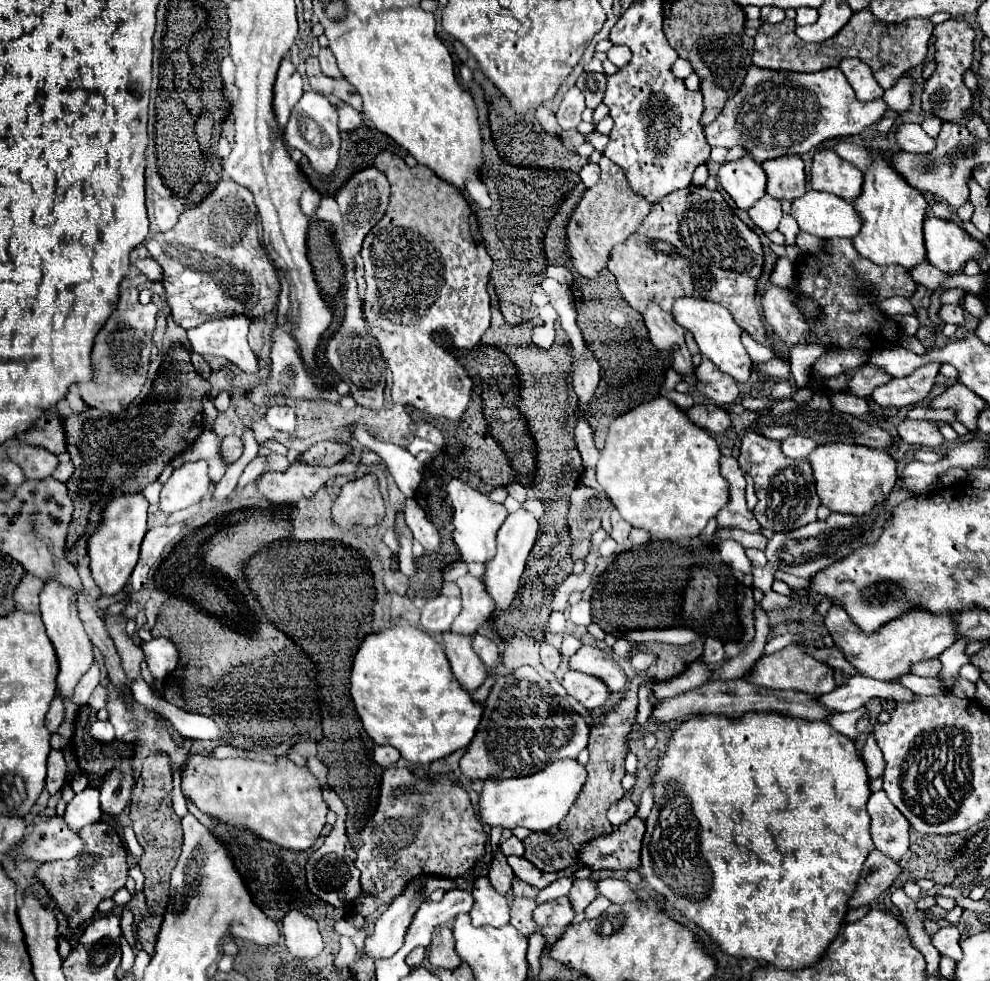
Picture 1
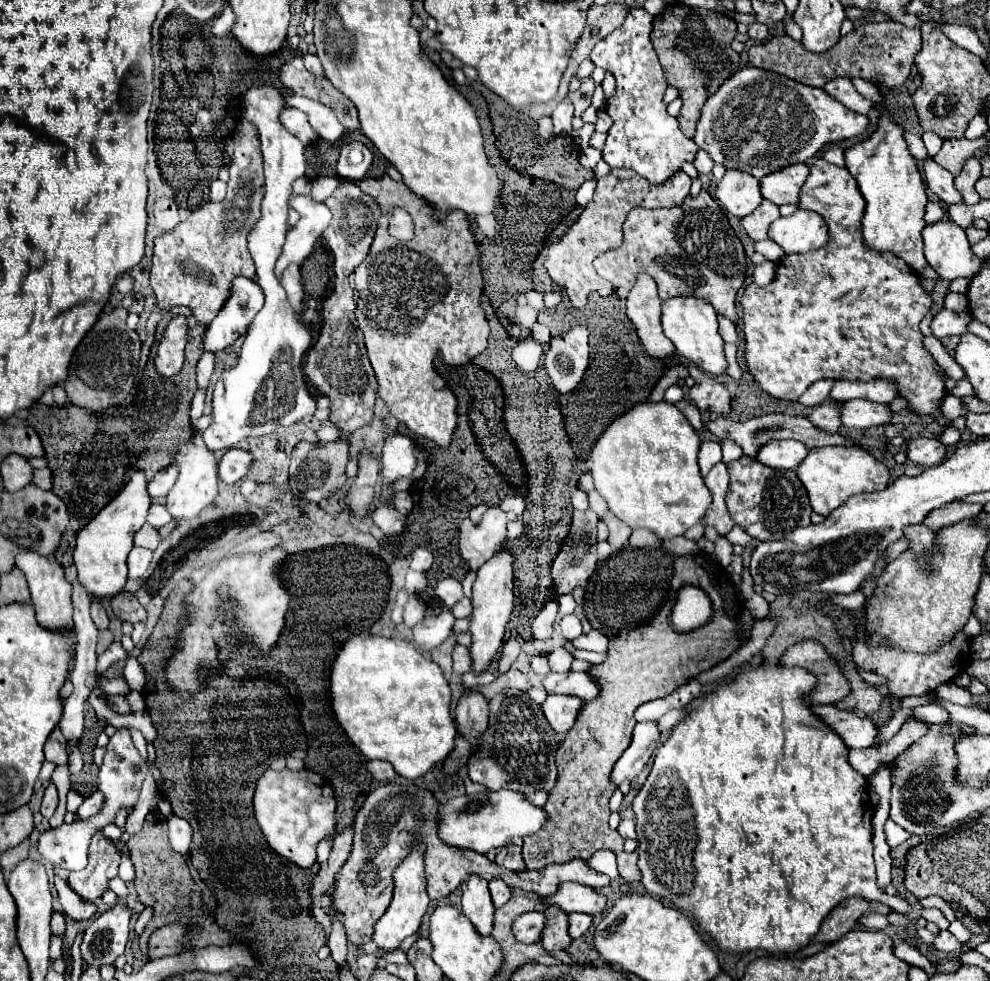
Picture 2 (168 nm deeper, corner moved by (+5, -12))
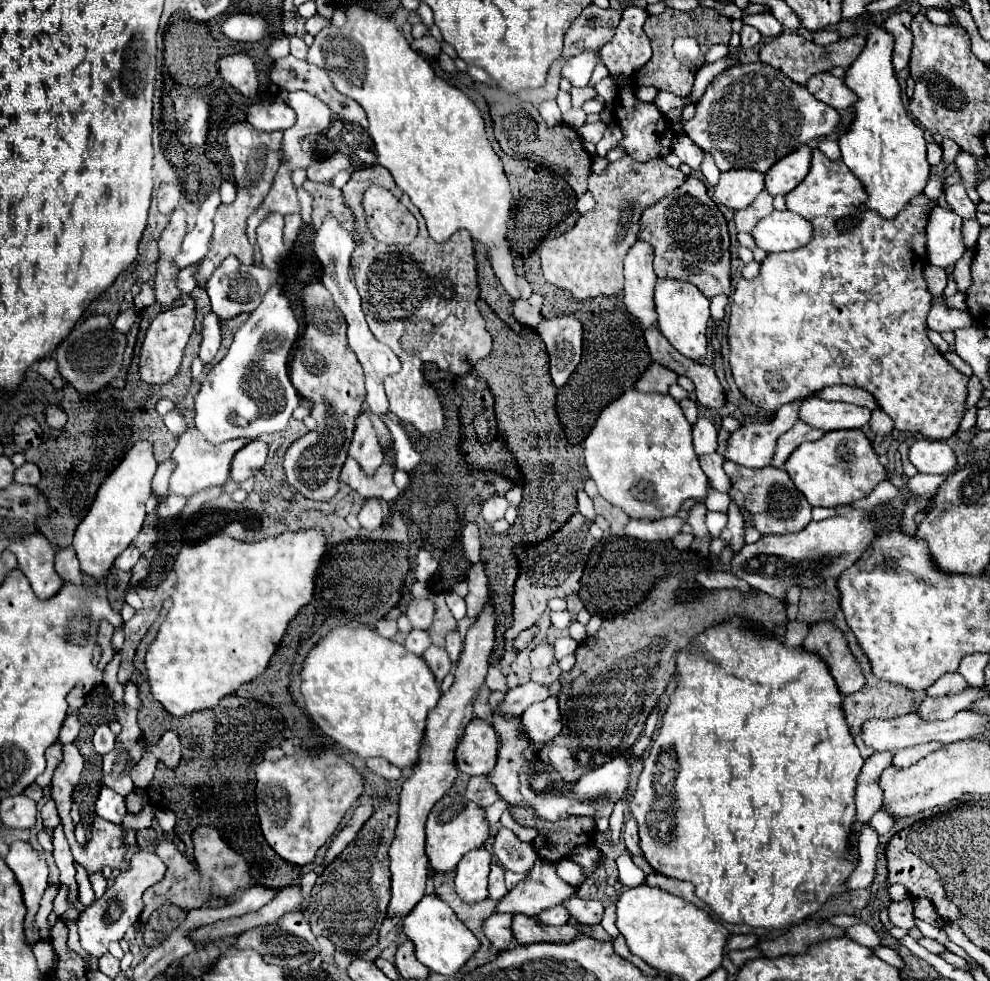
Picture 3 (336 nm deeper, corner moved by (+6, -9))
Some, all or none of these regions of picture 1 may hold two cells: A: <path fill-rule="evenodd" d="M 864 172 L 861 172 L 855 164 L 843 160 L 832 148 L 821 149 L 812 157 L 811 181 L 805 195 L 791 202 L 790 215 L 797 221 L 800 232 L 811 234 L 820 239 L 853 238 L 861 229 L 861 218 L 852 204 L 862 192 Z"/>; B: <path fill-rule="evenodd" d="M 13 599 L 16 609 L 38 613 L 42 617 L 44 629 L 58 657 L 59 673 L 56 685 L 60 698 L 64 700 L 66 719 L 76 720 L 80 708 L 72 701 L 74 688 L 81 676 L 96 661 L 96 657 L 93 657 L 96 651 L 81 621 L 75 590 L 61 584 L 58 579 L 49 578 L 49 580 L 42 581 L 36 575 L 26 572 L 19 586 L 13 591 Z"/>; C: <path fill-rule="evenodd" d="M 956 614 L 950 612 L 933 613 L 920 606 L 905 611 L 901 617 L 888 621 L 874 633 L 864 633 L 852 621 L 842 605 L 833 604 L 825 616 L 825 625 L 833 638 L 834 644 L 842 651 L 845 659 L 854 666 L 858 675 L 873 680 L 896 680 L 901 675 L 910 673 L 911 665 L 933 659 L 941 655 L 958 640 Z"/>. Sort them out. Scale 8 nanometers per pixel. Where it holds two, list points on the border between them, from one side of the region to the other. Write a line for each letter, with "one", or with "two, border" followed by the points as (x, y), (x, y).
A: two, border (808, 188), (823, 190), (851, 202)
B: two, border (44, 581), (38, 594), (40, 613)
C: one

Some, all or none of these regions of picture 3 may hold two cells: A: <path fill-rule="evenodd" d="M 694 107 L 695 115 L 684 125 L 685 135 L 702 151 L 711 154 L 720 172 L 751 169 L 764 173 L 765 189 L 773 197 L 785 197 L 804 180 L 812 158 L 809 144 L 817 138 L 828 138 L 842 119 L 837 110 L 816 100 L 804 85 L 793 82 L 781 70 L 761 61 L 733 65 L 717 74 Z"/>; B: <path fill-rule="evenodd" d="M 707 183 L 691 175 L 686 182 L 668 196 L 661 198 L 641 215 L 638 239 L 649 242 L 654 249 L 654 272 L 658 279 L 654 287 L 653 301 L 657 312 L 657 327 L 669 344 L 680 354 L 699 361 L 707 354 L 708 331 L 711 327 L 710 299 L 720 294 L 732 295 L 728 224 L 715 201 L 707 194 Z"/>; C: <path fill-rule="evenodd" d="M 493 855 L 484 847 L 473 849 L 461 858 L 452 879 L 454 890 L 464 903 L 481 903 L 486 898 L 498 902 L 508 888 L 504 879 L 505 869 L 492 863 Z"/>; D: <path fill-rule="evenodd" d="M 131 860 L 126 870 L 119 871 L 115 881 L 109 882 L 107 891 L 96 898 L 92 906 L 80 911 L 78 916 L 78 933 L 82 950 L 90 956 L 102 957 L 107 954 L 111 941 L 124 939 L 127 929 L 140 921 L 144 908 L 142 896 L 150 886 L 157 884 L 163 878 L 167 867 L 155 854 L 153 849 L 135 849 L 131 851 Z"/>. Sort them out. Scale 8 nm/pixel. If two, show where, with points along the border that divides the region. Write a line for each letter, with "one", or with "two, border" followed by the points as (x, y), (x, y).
A: two, border (808, 145), (802, 144), (787, 153), (764, 173)
B: two, border (658, 278), (671, 277), (677, 280), (688, 281), (710, 298)
C: two, border (491, 862), (487, 877), (488, 896)
D: one

